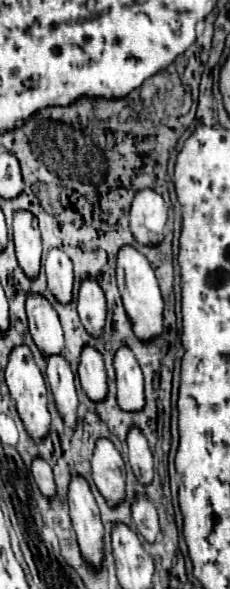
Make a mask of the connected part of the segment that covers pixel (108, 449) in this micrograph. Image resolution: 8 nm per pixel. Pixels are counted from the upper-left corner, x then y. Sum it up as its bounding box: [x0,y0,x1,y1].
[92,439,126,507]

